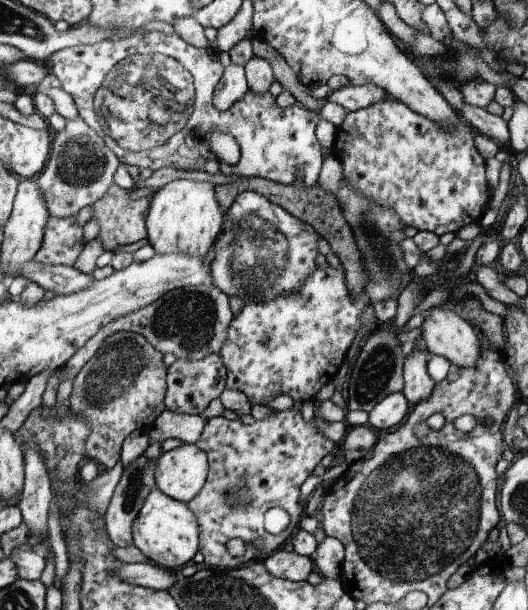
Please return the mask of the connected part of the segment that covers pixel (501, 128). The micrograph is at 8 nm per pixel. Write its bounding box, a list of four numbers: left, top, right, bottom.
[459,102,510,148]

